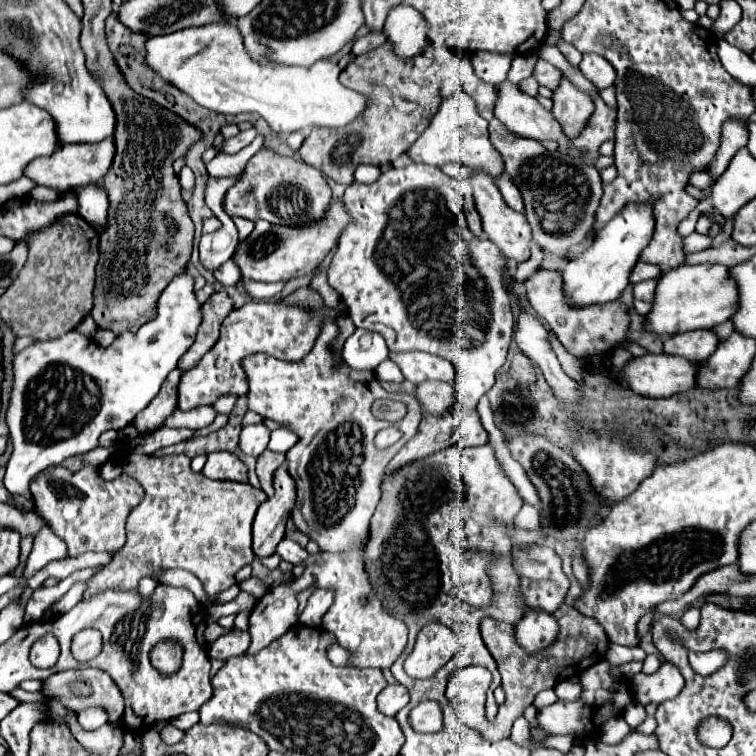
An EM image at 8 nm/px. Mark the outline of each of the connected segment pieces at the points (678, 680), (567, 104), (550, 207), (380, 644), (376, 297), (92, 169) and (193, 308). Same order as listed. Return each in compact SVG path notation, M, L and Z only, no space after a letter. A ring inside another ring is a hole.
M662 662L662 666L654 674L638 672L630 678L630 690L634 692L634 700L640 704L662 704L664 700L672 700L678 696L684 686L684 678L672 662Z
M562 76L558 88L554 90L552 102L552 114L562 124L566 136L576 136L584 128L588 116L594 112L594 102L590 96L580 92L566 76Z
M470 70L464 72L462 88L476 100L480 116L488 120L490 142L502 154L504 164L506 164L504 170L510 174L510 178L522 192L524 206L526 206L524 216L532 224L534 240L540 246L544 246L544 250L556 252L560 256L568 256L570 248L578 246L594 224L594 212L602 198L602 180L600 180L598 170L594 168L594 164L588 164L572 156L564 156L558 150L548 152L540 142L530 140L530 138L520 138L514 132L510 132L494 116L494 104L498 100L496 86L484 84L482 80L478 82L474 72ZM544 236L548 236L548 240Z
M282 538L280 544L276 546L276 554L292 564L304 564L305 571L300 578L300 588L305 590L316 582L316 586L334 586L336 588L336 600L328 608L328 612L322 618L322 626L328 632L334 632L338 638L338 644L352 650L354 658L350 666L372 666L372 668L390 668L392 662L398 658L402 648L406 646L408 640L408 630L402 620L386 614L382 610L382 604L374 598L372 588L368 584L368 578L362 570L362 554L360 546L352 548L346 554L328 554L328 552L318 552L310 556L298 542L290 538Z
M408 164L404 168L390 168L380 174L380 178L372 184L358 184L352 182L344 192L344 204L350 216L350 224L342 230L334 258L328 268L328 284L342 296L342 300L348 306L348 314L352 322L358 328L380 333L386 341L388 349L392 352L412 352L412 350L424 350L430 354L444 356L452 360L456 366L456 392L458 392L458 408L454 412L448 412L442 416L442 420L424 416L418 432L408 444L394 456L394 460L388 464L388 472L400 468L402 464L408 464L410 460L418 460L424 456L430 456L438 450L444 450L452 444L456 446L482 446L488 440L486 430L480 424L480 418L476 414L476 404L482 394L486 394L494 384L494 374L506 360L508 344L514 334L514 320L510 310L510 298L506 296L500 280L500 268L504 264L504 256L490 244L490 240L476 238L468 226L466 218L460 208L454 208L452 214L456 214L456 226L462 242L468 246L470 264L476 264L478 274L482 276L486 284L488 294L456 294L456 292L430 292L430 270L424 270L424 258L430 260L430 230L434 226L432 220L432 182L456 182L448 174L444 174L440 168L428 166L428 164ZM422 182L430 182L430 188L422 188Z
M106 138L96 144L66 144L66 146L54 148L54 152L50 156L32 160L24 168L24 176L30 178L32 182L36 182L38 186L52 188L58 192L68 192L68 190L76 190L90 182L100 182L104 178L104 174L108 172L112 158L114 158L114 140L112 138Z
M184 272L178 274L158 298L156 318L142 324L136 332L122 332L108 348L96 344L92 338L80 334L78 330L70 330L56 340L38 340L14 356L14 380L6 408L6 422L14 448L4 476L4 486L10 492L26 494L30 498L28 484L36 472L44 470L50 464L58 464L72 454L98 448L98 438L104 430L124 428L142 408L146 408L146 404L150 404L166 376L176 368L180 356L192 346L198 324L202 322L200 304L194 298L192 284L194 280L190 276Z

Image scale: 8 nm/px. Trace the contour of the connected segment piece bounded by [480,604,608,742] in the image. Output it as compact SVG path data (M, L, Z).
M562 604L556 612L552 612L552 616L556 618L556 622L560 626L558 636L548 648L544 648L542 652L534 652L534 654L528 654L518 644L514 624L500 622L490 616L482 618L482 622L480 622L482 640L498 664L498 670L502 676L502 688L506 692L506 702L498 708L496 720L488 722L488 726L482 732L482 736L486 736L492 742L510 736L512 722L524 714L524 710L534 702L534 696L538 692L542 692L546 688L554 688L558 682L572 678L576 672L580 674L590 664L604 660L604 654L608 652L608 636L598 620L580 614L576 608L572 608L568 604Z

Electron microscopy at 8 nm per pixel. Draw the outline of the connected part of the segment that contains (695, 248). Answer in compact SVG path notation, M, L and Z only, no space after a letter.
M692 232L688 238L684 238L684 244L686 244L686 252L700 252L712 246L712 238L708 234Z

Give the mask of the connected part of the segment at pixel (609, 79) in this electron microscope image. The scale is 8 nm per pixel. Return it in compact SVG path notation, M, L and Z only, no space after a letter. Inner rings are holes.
M584 54L582 56L582 62L580 62L580 70L600 90L614 84L616 72L614 72L612 64L608 60L604 60L602 56L598 56L598 54Z

